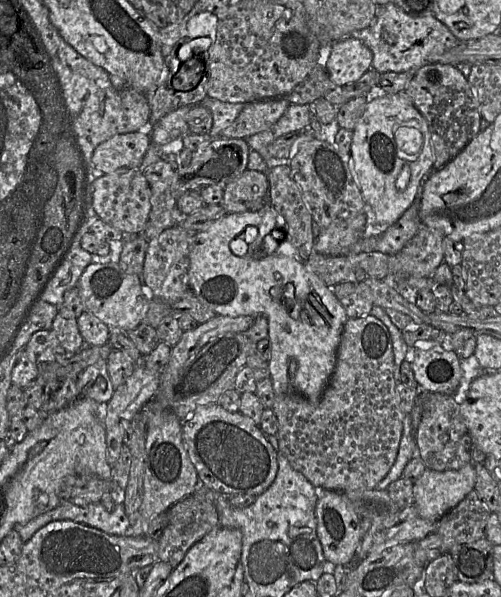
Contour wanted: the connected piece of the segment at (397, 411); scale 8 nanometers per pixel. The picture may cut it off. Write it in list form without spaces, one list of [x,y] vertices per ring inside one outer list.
[[[372,315],[348,318],[337,349],[335,369],[320,402],[314,405],[296,392],[275,394],[271,409],[278,420],[279,452],[318,490],[375,489],[390,471],[398,454],[405,416],[399,407],[393,373],[393,344],[388,328]]]

